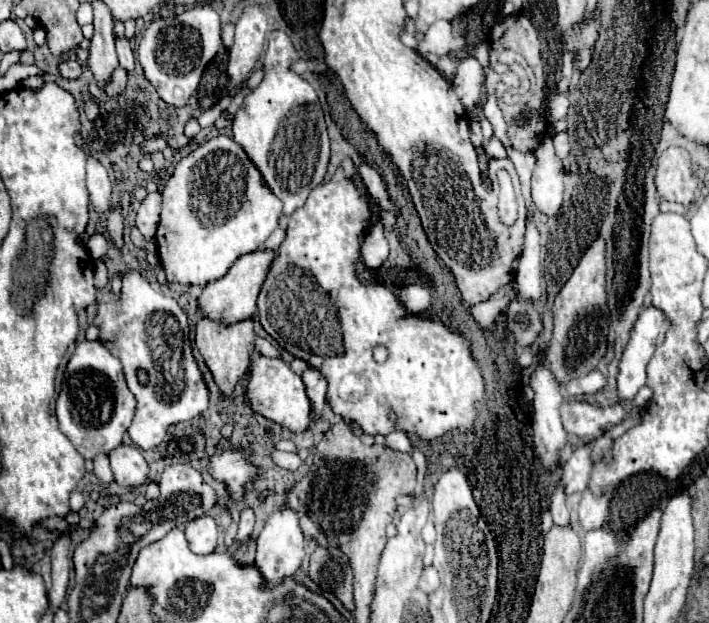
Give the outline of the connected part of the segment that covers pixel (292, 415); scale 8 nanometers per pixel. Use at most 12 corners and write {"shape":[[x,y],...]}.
{"shape":[[282,359],[250,363],[248,401],[294,433],[314,413],[302,377]]}

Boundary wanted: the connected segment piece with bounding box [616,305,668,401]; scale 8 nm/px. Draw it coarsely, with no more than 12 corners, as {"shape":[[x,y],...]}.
{"shape":[[648,305],[618,361],[618,397],[646,385],[646,365],[668,319]]}

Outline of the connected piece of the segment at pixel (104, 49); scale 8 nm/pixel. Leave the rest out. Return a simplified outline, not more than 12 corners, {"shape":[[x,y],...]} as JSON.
{"shape":[[94,1],[88,69],[100,89],[110,83],[118,57],[112,17]]}

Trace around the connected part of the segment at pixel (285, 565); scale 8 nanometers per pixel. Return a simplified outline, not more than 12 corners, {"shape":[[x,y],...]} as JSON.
{"shape":[[274,509],[258,535],[256,565],[268,585],[300,569],[298,513]]}

